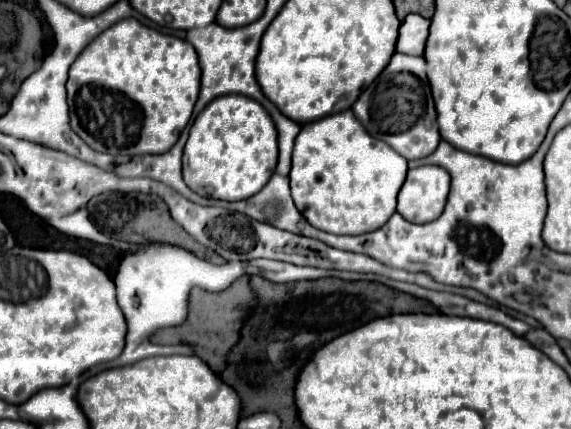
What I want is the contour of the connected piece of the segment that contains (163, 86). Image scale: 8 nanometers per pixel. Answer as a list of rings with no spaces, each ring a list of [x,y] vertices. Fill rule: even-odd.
[[[136,18],[120,20],[96,36],[70,66],[66,82],[70,124],[94,150],[108,154],[162,154],[172,148],[186,128],[200,90],[200,64],[194,46],[170,34],[140,24]]]

